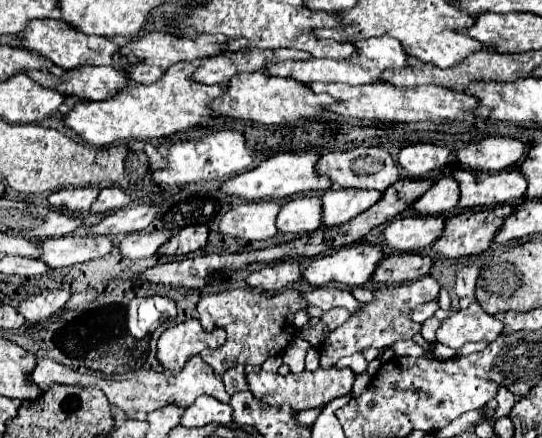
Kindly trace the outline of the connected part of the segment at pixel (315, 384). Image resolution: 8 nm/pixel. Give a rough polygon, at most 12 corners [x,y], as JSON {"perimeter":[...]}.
{"perimeter":[[350,369],[246,373],[266,405],[314,409],[348,395]]}

